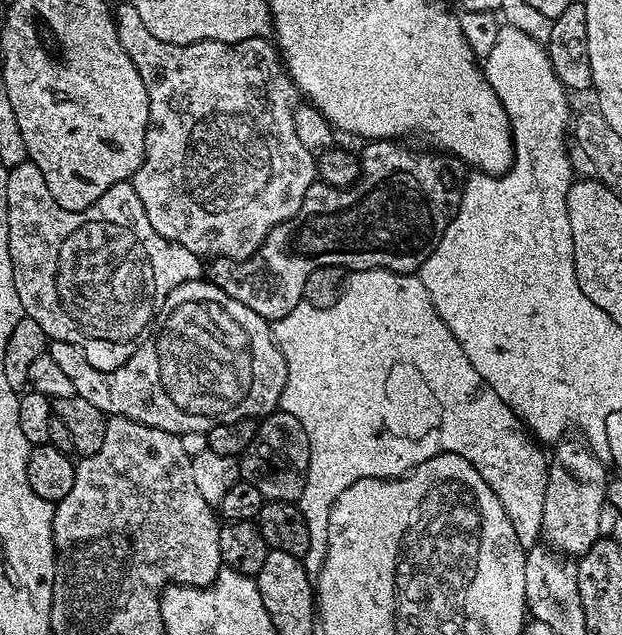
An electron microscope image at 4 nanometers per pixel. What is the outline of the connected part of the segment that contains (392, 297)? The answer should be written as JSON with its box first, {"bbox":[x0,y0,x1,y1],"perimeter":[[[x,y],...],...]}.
{"bbox":[272,269,549,575],"perimeter":[[[360,269],[351,272],[344,295],[340,295],[340,299],[336,303],[323,309],[305,303],[297,305],[288,315],[273,322],[272,330],[274,341],[287,361],[287,382],[284,383],[280,409],[281,412],[300,419],[300,427],[307,443],[310,444],[310,465],[306,469],[304,491],[298,496],[296,504],[298,510],[304,515],[304,523],[308,523],[308,551],[304,558],[304,564],[311,575],[317,575],[324,567],[324,559],[328,551],[328,523],[332,515],[332,507],[336,503],[336,499],[340,499],[340,495],[344,491],[348,491],[348,487],[352,487],[352,483],[356,483],[360,479],[407,476],[413,473],[416,467],[420,467],[420,463],[441,453],[455,453],[468,459],[468,463],[472,463],[472,467],[476,467],[476,471],[480,471],[484,483],[488,483],[488,487],[492,487],[492,491],[500,499],[508,519],[512,519],[512,527],[516,531],[520,543],[524,547],[535,544],[541,531],[541,511],[544,507],[545,485],[548,483],[549,477],[547,454],[542,454],[543,446],[531,436],[520,418],[510,410],[508,403],[504,403],[504,399],[500,399],[500,395],[496,395],[496,391],[492,391],[492,387],[488,387],[488,383],[484,383],[484,379],[480,379],[476,367],[472,367],[472,363],[468,363],[468,355],[464,355],[464,347],[460,347],[460,343],[456,343],[456,339],[452,335],[452,331],[448,331],[444,319],[440,319],[421,276],[412,273],[393,273],[387,269]]]}

